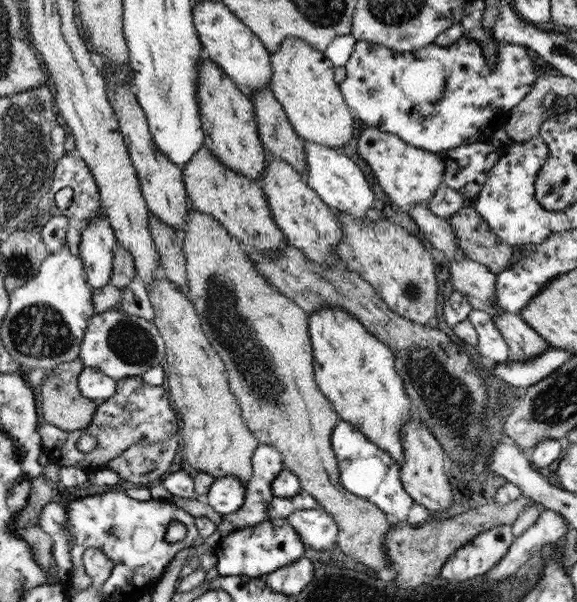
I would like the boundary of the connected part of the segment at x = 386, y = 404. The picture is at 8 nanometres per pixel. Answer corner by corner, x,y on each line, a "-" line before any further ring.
316,310
309,316
308,333
314,356
314,379
318,389
332,403
338,419
359,429
367,440
385,451
397,465
403,465
401,429
413,416
404,381
396,371
391,349
378,341
346,311

